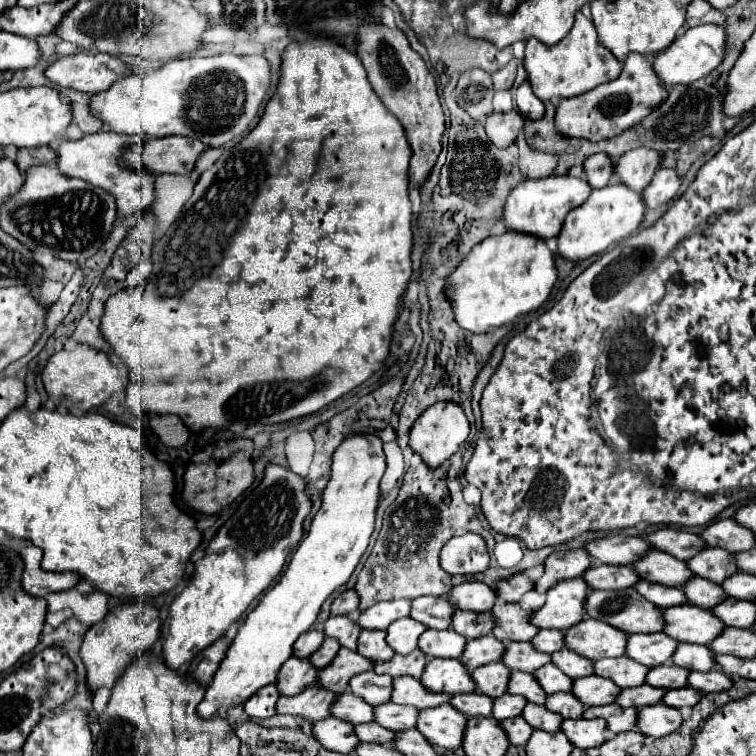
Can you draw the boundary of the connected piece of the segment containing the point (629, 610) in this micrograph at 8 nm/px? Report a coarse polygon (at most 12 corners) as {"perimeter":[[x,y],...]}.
{"perimeter":[[635,589],[589,591],[585,615],[623,633],[661,631]]}

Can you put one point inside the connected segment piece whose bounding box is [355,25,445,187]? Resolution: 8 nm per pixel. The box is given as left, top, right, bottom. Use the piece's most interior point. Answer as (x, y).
(399, 76)

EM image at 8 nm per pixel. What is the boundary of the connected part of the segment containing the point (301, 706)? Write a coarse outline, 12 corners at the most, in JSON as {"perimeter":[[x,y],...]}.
{"perimeter":[[311,685],[291,699],[279,697],[281,715],[319,721],[331,715],[335,693]]}

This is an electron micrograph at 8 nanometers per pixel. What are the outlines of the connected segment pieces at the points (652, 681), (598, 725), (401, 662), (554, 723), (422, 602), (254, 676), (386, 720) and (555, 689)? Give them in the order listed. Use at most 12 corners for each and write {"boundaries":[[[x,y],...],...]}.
{"boundaries":[[[663,665],[645,683],[661,689],[687,687],[689,671]],[[565,719],[561,731],[579,749],[607,739],[603,719]],[[419,649],[377,663],[375,671],[419,679],[427,657]],[[527,703],[521,715],[533,729],[559,731],[561,715],[535,703]],[[413,599],[409,617],[447,629],[455,607],[447,599]],[[347,435],[307,537],[197,707],[247,701],[349,581],[375,527],[377,435]],[[373,707],[375,723],[389,731],[415,727],[415,707]],[[553,663],[539,667],[533,677],[551,695],[571,691],[571,679]]]}

